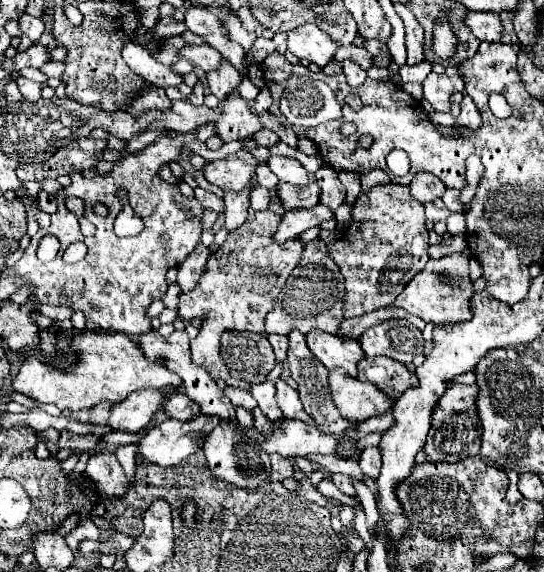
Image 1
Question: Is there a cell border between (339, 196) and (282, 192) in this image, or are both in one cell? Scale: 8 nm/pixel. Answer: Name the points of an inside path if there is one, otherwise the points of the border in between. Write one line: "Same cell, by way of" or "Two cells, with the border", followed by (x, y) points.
Two cells, with the border (315, 179), (318, 183), (318, 188), (320, 188), (321, 190), (321, 194), (319, 195), (319, 204)

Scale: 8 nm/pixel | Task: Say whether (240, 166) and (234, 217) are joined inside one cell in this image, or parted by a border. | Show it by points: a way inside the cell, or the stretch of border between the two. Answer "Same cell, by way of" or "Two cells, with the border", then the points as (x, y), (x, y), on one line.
Two cells, with the border (225, 192), (244, 192), (244, 190), (246, 190), (246, 188), (248, 188), (248, 186), (252, 184), (253, 177), (255, 176)

